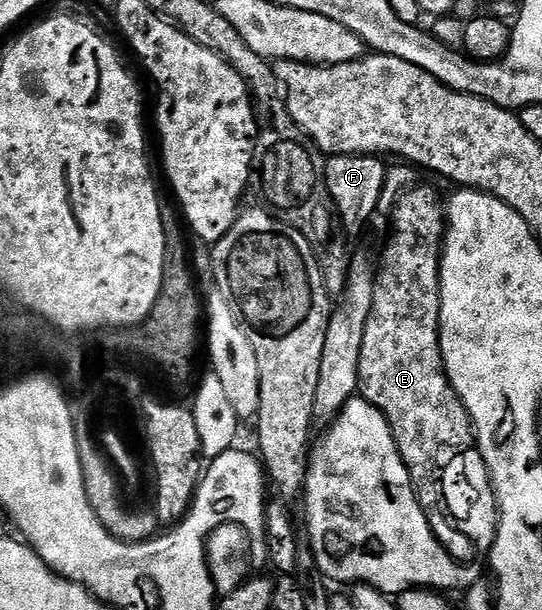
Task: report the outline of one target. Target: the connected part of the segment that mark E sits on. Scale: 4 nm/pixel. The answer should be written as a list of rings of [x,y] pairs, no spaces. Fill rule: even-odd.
[[[416,184],[407,189],[396,202],[391,218],[391,238],[384,251],[383,269],[378,270],[375,298],[365,327],[365,339],[361,343],[359,364],[359,393],[373,407],[385,415],[393,431],[393,439],[399,448],[401,459],[415,484],[415,494],[427,513],[427,521],[435,532],[435,538],[455,561],[471,563],[477,550],[468,535],[463,535],[441,504],[440,474],[445,465],[458,453],[476,444],[475,426],[461,399],[453,391],[443,366],[439,346],[439,312],[441,311],[441,287],[439,286],[439,262],[443,255],[445,236],[445,205],[439,202],[439,193],[427,185]]]

